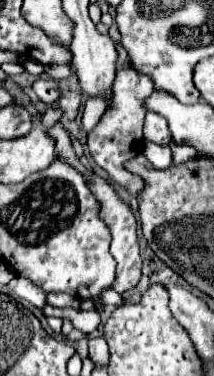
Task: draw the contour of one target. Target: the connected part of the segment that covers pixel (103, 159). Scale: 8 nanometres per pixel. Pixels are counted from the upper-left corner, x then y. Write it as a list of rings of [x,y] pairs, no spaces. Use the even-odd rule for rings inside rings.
[[[131,67],[117,71],[117,77],[113,81],[111,103],[109,103],[105,115],[101,117],[101,121],[87,133],[87,147],[89,147],[89,153],[95,159],[95,163],[99,167],[103,167],[113,177],[113,181],[127,187],[131,195],[137,195],[139,189],[143,189],[143,185],[141,185],[143,181],[139,177],[135,177],[133,173],[125,171],[123,163],[141,153],[143,117],[147,113],[145,101],[151,97],[151,93],[153,93],[153,85],[147,75],[135,73],[135,69],[131,69]]]

